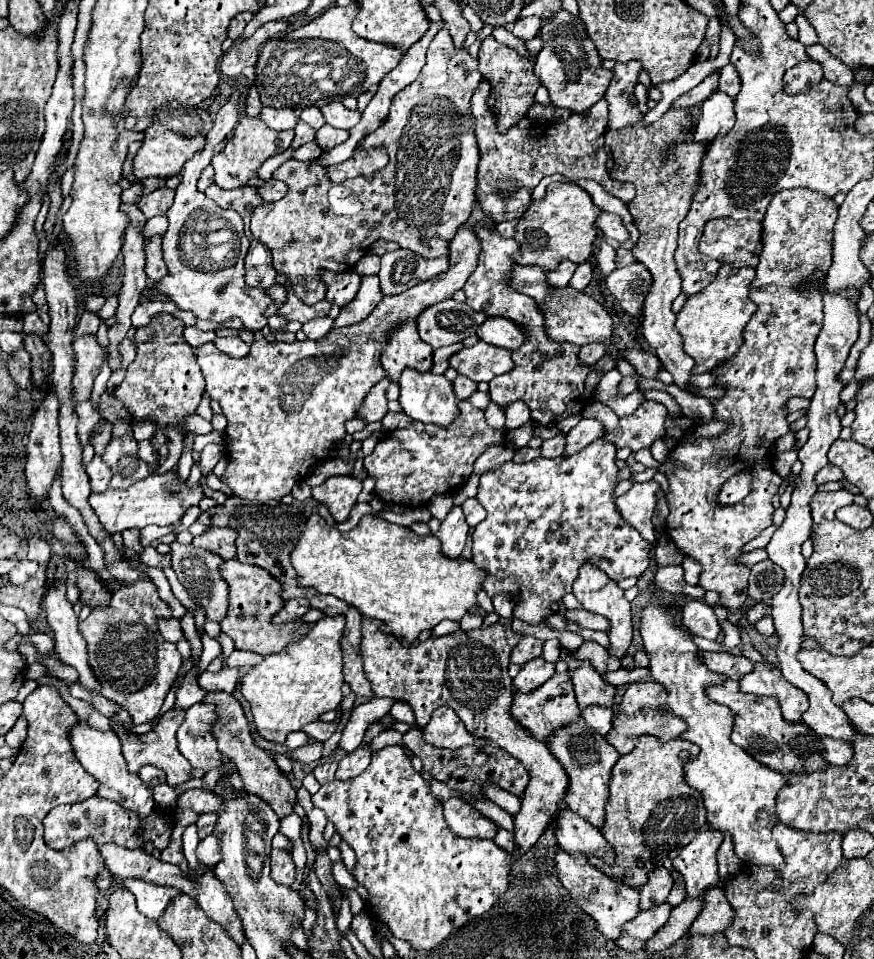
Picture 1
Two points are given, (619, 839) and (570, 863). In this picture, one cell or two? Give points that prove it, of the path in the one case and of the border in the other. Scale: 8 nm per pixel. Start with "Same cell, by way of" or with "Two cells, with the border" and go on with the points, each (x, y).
Two cells, with the border (587, 857), (587, 862), (603, 872), (603, 874), (613, 877), (615, 880), (619, 880), (619, 882), (624, 882), (627, 886), (639, 889)

